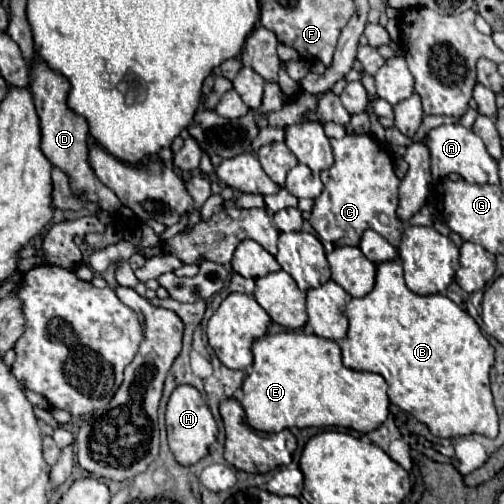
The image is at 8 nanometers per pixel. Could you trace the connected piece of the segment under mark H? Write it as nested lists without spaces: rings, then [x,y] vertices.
[[[178,385],[166,405],[166,431],[168,431],[168,443],[170,449],[180,465],[194,465],[198,459],[202,459],[208,453],[210,443],[216,439],[218,427],[210,413],[210,407],[206,405],[200,391],[192,385]]]

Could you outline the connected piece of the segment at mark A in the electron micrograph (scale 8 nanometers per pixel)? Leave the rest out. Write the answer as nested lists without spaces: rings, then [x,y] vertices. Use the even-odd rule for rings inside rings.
[[[444,123],[432,131],[428,131],[422,139],[410,139],[402,135],[396,127],[386,129],[386,143],[388,145],[408,145],[410,141],[420,141],[430,149],[430,171],[434,179],[442,179],[450,173],[462,175],[468,183],[498,183],[498,161],[490,157],[490,153],[484,147],[484,141],[472,131],[466,129],[460,123]]]

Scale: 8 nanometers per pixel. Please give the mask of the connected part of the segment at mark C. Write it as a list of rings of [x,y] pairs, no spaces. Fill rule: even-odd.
[[[368,133],[346,135],[344,139],[330,139],[334,151],[334,165],[322,171],[324,191],[314,199],[310,225],[322,241],[334,245],[358,245],[366,229],[380,233],[394,247],[400,245],[402,223],[396,217],[398,185],[392,155]]]

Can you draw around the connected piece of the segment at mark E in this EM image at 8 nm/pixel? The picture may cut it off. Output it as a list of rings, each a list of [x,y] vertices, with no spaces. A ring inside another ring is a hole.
[[[282,331],[276,335],[264,335],[252,343],[254,365],[252,373],[244,379],[242,407],[246,411],[246,421],[256,431],[282,431],[292,427],[344,427],[358,433],[370,433],[380,427],[388,417],[388,385],[382,375],[352,371],[342,365],[340,347],[332,339],[318,335],[306,335],[302,331]]]

